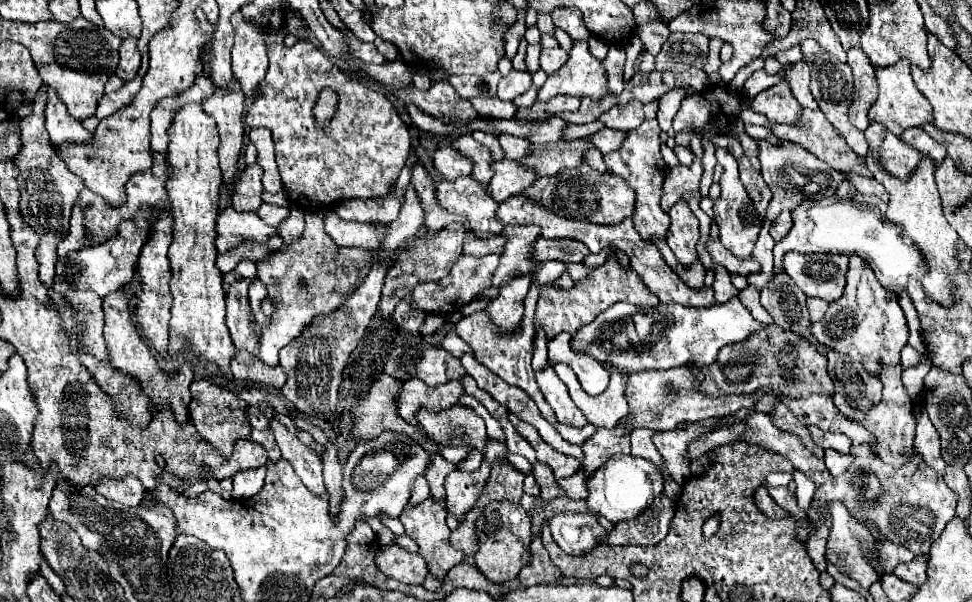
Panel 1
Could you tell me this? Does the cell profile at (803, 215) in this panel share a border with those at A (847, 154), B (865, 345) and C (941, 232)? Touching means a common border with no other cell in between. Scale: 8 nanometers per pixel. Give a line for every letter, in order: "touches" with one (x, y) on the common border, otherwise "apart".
A: apart
B: touches (875, 275)
C: touches (912, 241)

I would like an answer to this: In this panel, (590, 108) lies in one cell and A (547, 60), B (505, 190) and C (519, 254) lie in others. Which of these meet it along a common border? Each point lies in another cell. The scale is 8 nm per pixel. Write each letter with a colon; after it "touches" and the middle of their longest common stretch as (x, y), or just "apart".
A: apart
B: apart
C: apart

